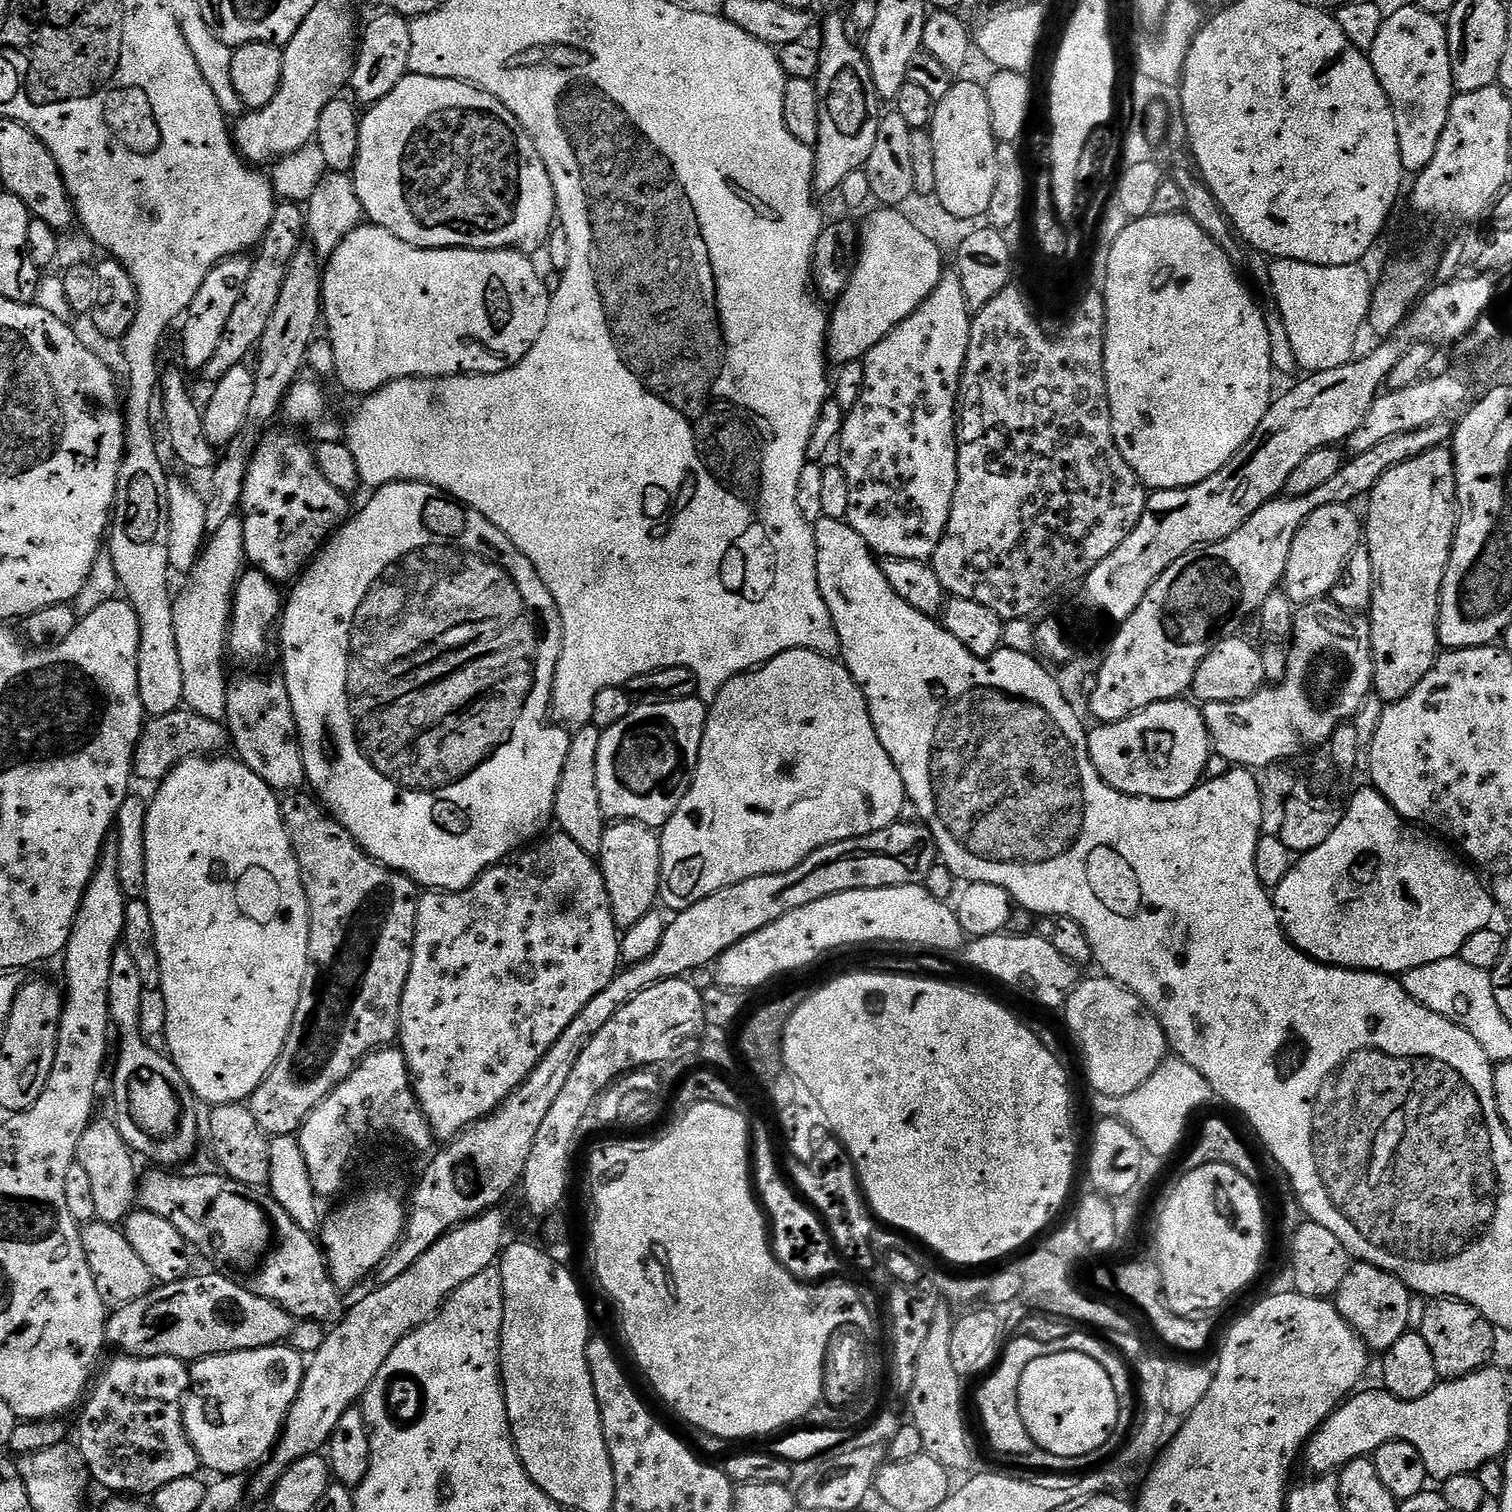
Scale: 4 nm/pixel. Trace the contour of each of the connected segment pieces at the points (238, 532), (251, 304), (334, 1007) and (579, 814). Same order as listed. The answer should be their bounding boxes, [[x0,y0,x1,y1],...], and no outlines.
[[172,515,246,720],[202,203,305,386],[250,790,418,1138],[554,727,606,854]]

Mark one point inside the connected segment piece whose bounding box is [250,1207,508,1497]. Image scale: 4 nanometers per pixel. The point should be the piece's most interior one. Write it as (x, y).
(335, 1378)

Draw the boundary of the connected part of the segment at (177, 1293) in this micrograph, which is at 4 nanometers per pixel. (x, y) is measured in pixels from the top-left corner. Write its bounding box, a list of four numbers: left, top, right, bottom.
[104,1271,294,1362]

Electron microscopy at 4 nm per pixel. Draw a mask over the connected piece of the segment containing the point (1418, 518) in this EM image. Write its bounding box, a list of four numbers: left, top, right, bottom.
[1362,446,1458,702]

